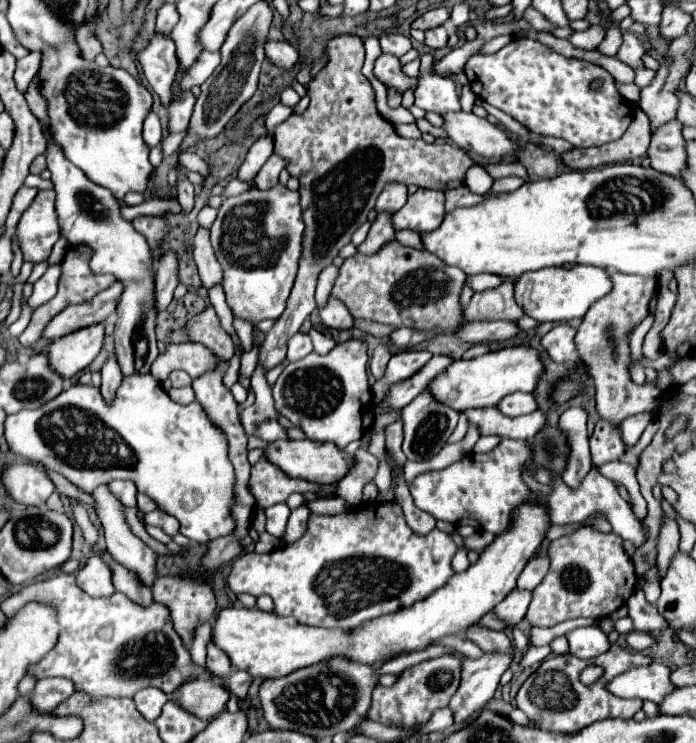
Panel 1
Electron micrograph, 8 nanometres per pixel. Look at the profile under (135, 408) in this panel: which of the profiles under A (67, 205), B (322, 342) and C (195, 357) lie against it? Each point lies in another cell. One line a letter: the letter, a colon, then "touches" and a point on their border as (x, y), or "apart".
A: touches (136, 373)
B: apart
C: touches (155, 378)

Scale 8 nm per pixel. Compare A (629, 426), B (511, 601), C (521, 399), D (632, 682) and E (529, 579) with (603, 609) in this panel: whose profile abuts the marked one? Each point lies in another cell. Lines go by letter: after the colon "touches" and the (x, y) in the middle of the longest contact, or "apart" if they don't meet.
A: apart
B: touches (528, 605)
C: apart
D: apart
E: touches (544, 576)

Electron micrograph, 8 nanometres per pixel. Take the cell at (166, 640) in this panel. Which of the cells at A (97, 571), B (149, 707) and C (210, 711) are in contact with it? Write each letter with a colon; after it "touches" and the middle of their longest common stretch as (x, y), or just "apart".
A: touches (87, 593)
B: touches (152, 687)
C: touches (185, 683)

